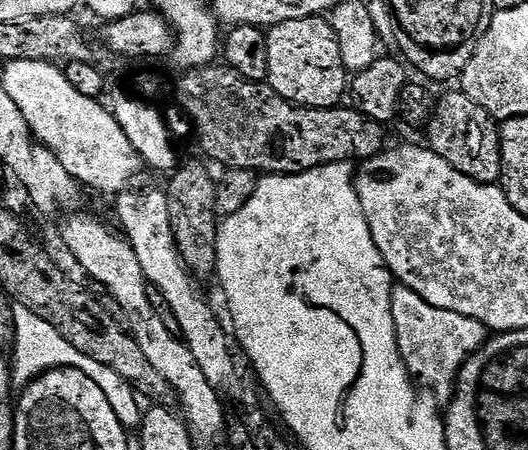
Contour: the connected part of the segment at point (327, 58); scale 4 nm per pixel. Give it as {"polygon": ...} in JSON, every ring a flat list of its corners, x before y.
{"polygon":[[310,16,281,22,267,32,269,62,266,79,292,104,301,104,305,108,334,108,342,101,339,99,349,92,349,73,341,48,330,19]]}

